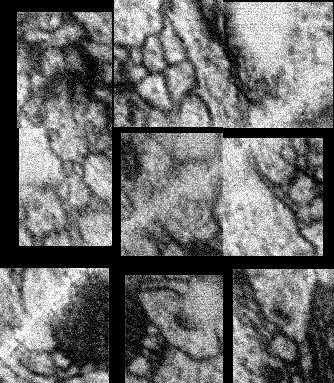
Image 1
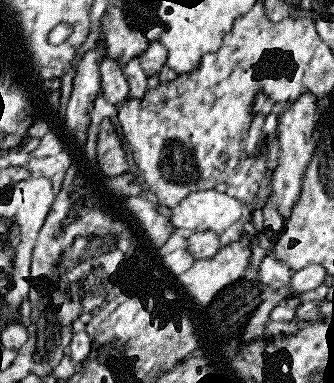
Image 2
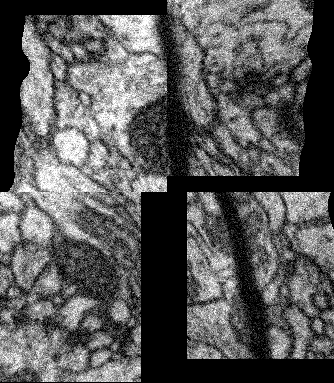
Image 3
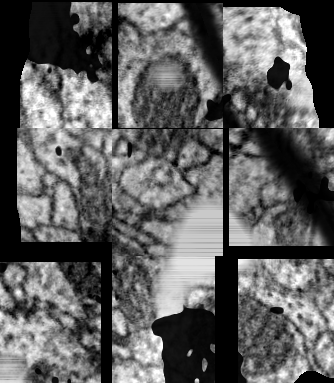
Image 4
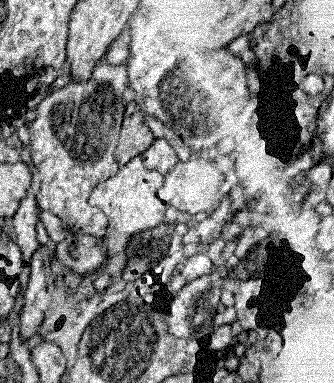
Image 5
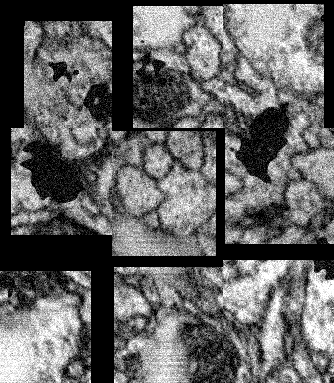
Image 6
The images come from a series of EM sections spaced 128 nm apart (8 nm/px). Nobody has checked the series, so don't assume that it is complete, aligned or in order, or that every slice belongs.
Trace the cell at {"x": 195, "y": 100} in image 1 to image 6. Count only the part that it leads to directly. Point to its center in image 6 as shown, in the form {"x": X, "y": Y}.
{"x": 185, "y": 145}

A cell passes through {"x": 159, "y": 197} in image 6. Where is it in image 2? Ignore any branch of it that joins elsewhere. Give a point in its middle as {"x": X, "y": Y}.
{"x": 209, "y": 211}

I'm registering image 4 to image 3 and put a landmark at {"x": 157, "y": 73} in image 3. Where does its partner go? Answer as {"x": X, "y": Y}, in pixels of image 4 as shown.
{"x": 149, "y": 43}

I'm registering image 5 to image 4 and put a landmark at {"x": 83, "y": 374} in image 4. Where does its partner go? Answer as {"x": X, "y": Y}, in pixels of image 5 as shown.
{"x": 252, "y": 371}

